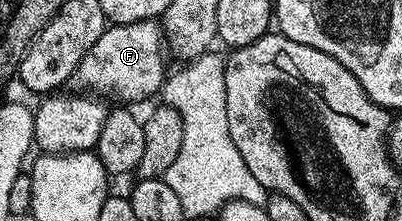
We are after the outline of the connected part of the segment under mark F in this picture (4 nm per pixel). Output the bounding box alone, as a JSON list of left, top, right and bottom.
[71,20,167,102]

